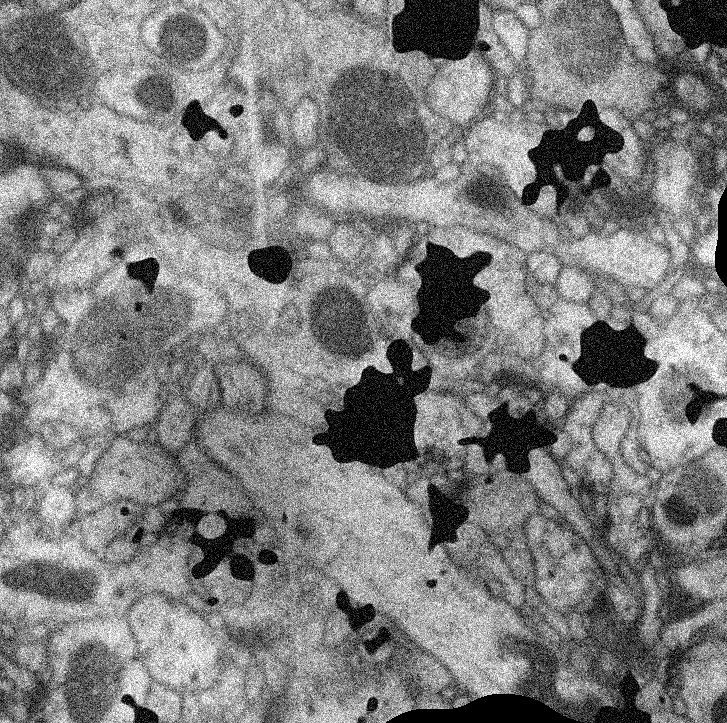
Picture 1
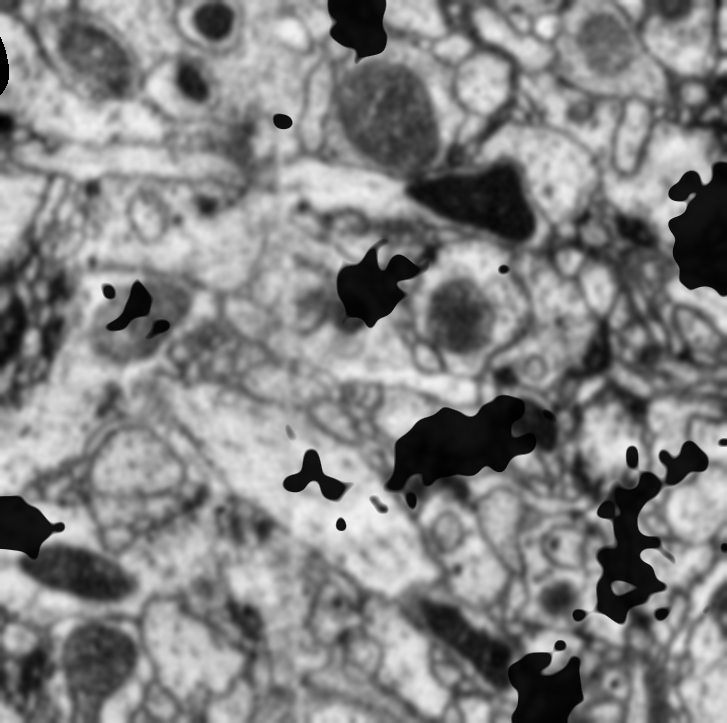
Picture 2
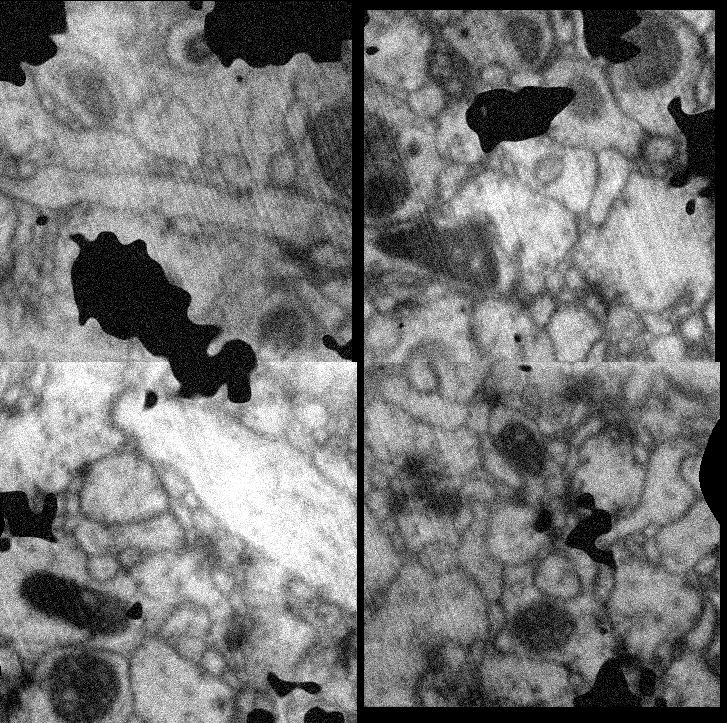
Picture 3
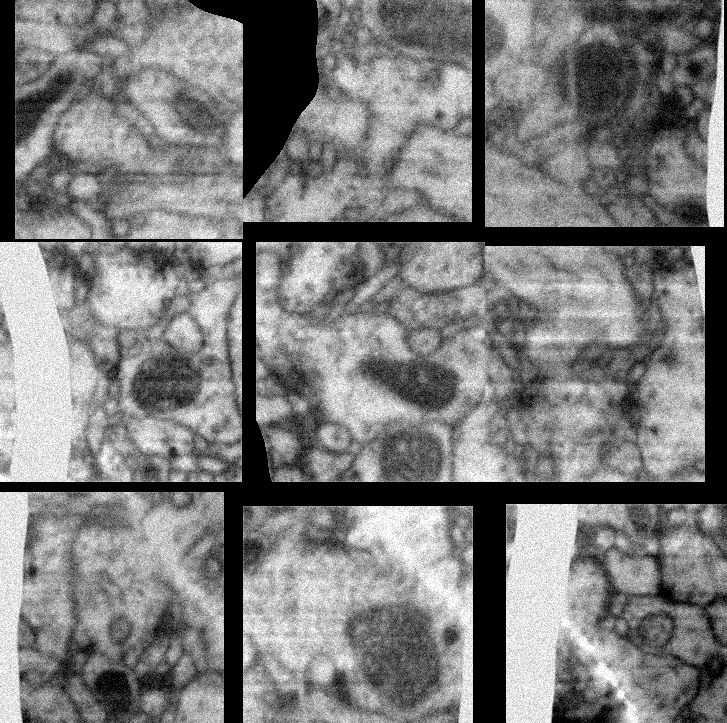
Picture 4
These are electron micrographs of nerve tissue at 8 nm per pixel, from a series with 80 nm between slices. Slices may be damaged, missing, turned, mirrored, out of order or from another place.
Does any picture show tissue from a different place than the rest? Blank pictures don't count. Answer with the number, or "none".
none

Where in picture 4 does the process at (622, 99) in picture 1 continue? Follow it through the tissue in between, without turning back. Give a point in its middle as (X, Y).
(695, 570)

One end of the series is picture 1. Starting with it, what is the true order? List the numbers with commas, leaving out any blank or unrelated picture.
1, 2, 3, 4

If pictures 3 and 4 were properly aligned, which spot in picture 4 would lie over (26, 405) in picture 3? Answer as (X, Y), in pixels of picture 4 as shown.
(317, 162)

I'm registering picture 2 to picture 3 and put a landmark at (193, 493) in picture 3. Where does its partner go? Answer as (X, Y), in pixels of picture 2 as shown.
(202, 462)

